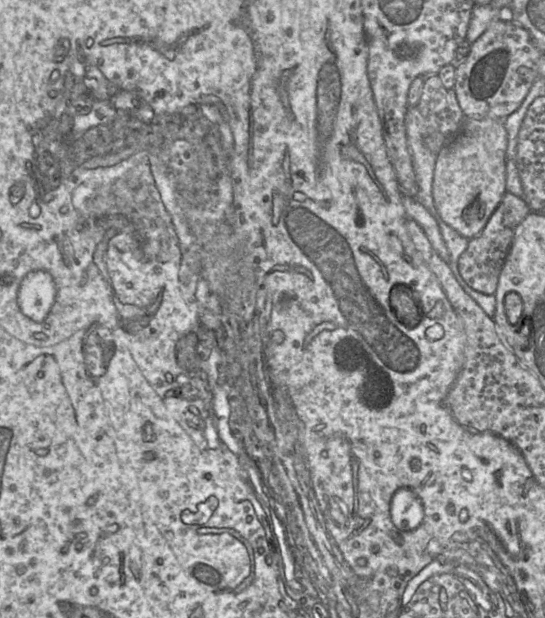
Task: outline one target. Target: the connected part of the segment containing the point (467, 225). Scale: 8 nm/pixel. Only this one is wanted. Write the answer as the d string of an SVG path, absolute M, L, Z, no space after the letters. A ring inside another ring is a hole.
M465 117L460 132L438 153L434 168L432 195L441 219L459 234L471 239L478 236L506 192L507 131L500 120Z

